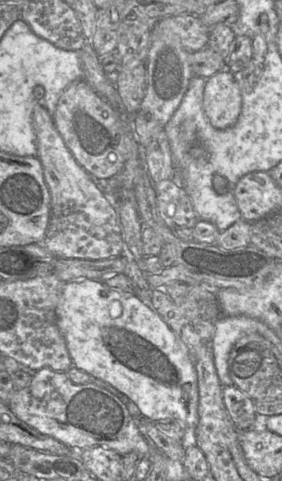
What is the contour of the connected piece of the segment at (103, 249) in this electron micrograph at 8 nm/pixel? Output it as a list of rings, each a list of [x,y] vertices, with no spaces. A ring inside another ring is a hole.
[[[37,104],[33,110],[33,127],[36,134],[37,158],[43,168],[45,183],[50,192],[50,219],[46,230],[43,247],[57,258],[76,258],[102,260],[124,255],[125,245],[121,234],[121,227],[116,207],[94,179],[74,158],[58,133],[52,116],[47,109]]]

